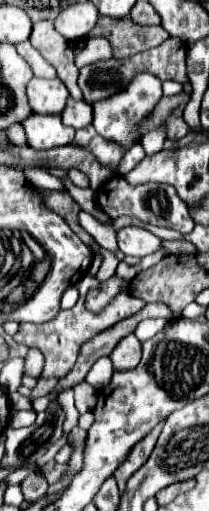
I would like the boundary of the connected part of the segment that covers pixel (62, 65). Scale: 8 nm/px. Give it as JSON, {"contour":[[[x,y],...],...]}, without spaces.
{"contour":[[[52,21],[34,23],[32,25],[32,33],[30,33],[30,43],[58,71],[58,77],[64,81],[64,85],[70,91],[70,97],[80,101],[82,99],[82,91],[80,91],[80,87],[76,83],[78,69],[74,65],[74,51],[66,43],[66,39],[56,33]]]}

